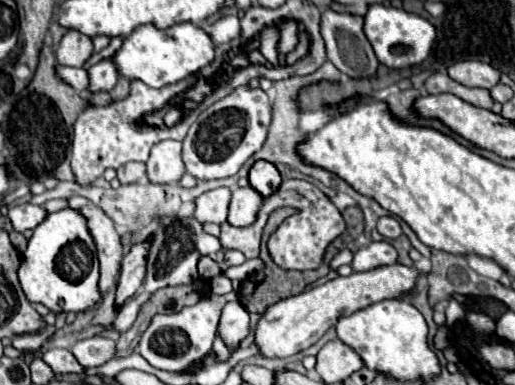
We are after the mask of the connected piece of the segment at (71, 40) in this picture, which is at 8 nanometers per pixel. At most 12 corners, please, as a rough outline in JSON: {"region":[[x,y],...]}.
{"region":[[79,31],[63,35],[59,65],[83,67],[93,53],[91,39]]}

